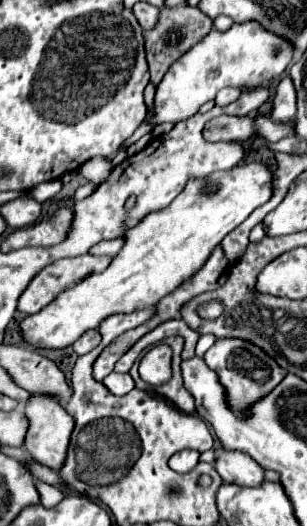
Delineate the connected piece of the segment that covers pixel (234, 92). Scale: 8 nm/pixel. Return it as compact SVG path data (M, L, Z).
M224 88L224 90L220 90L220 92L216 94L216 104L218 104L218 106L226 106L226 104L238 100L240 92L242 92L240 88Z

